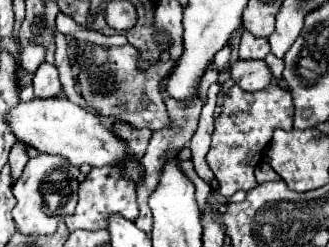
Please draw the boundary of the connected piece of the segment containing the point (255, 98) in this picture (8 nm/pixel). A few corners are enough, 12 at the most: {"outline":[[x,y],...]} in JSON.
{"outline":[[279,85],[217,95],[205,159],[229,189],[253,189],[273,131],[293,129]]}

